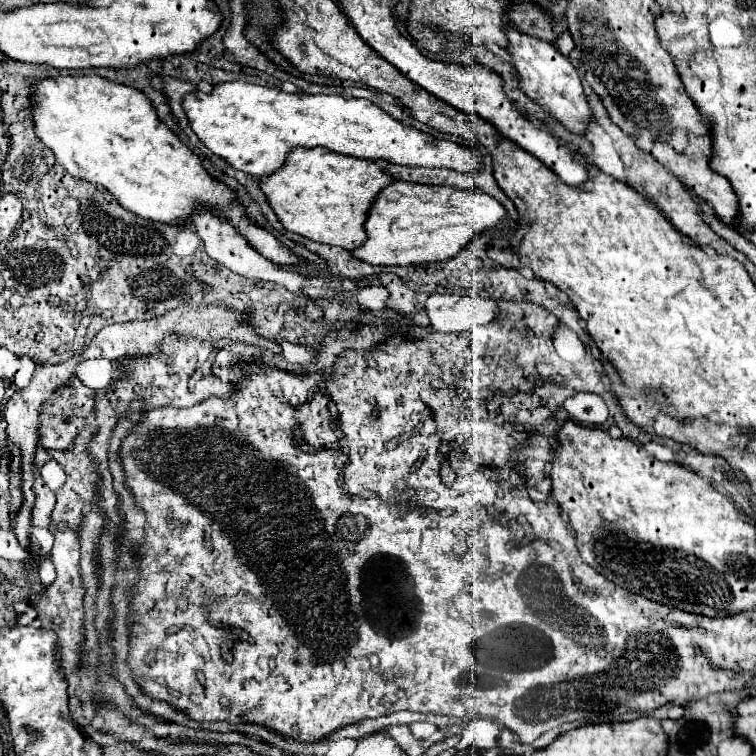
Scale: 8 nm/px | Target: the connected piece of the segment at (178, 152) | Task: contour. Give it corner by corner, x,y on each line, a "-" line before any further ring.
65,75
35,83
33,105
35,133
43,141
43,145
55,153
55,161
65,167
67,173
71,173
73,177
99,183
109,189
123,209
143,219
159,221
181,229
187,227
187,223
191,223
195,215
209,211
217,217
223,217
267,261
275,265
299,265
303,261
293,255
289,247
285,247
273,233
251,223
245,213
245,207
237,201
235,191
231,191
225,183
209,177
199,157
157,117
151,101
139,89
113,83
97,75

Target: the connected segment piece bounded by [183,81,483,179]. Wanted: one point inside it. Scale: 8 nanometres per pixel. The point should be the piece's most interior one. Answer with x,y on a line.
254,128

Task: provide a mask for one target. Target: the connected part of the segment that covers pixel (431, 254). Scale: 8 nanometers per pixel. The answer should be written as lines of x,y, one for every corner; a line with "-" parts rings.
395,181
379,193
365,223
367,241
351,253
373,265
423,265
447,261
467,247
475,233
489,231
509,219
507,209
483,191

